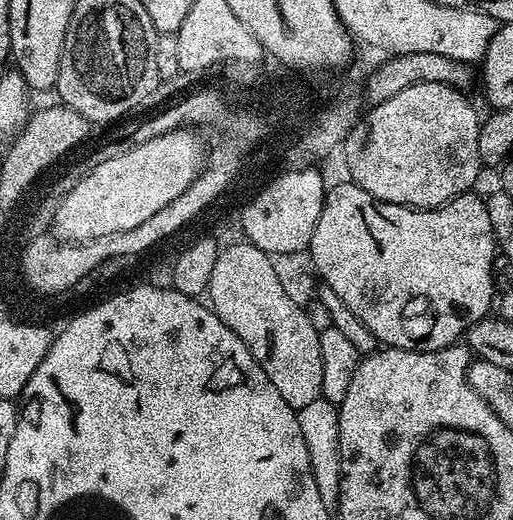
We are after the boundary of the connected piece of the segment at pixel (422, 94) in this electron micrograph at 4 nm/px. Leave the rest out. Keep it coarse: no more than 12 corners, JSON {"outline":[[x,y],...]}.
{"outline":[[451,84],[372,105],[343,143],[384,204],[439,208],[483,171]]}

